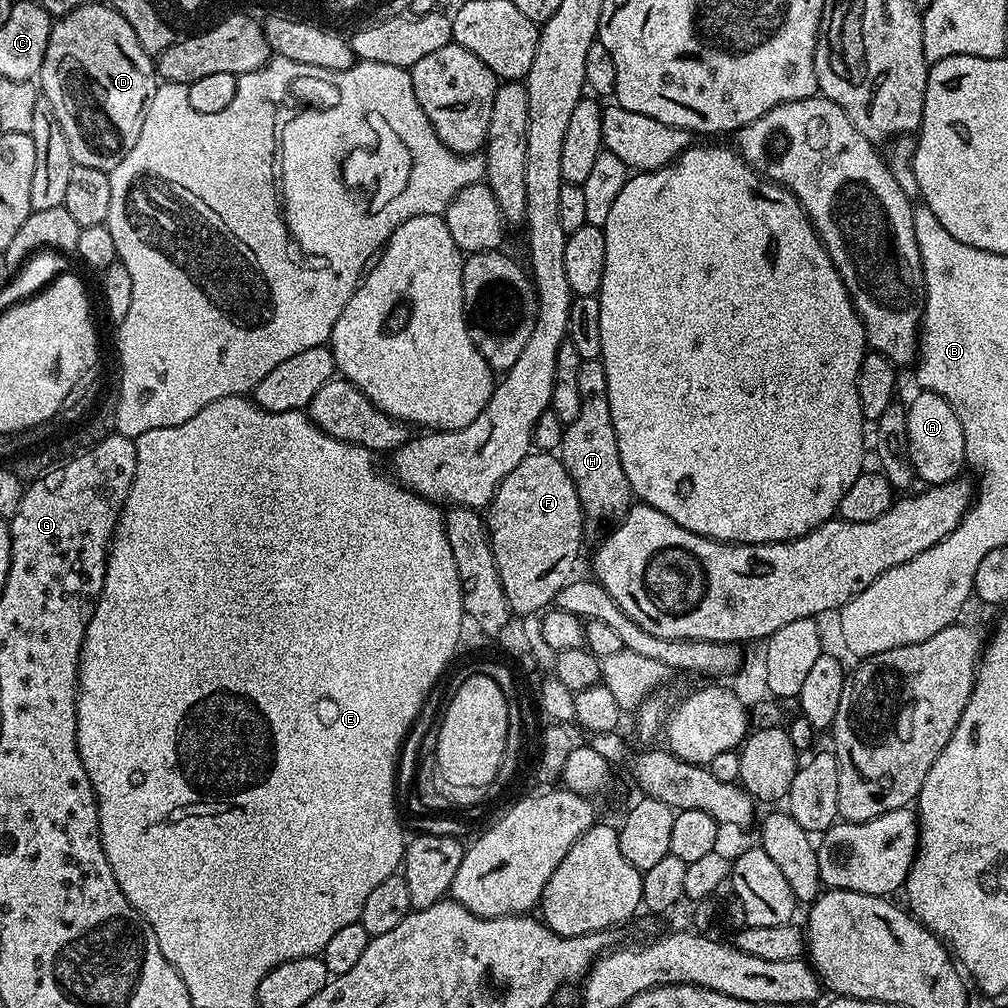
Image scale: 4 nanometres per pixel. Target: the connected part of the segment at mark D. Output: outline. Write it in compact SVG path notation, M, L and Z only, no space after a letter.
M86 2L81 8L76 8L70 14L59 17L53 23L50 30L50 42L46 46L46 58L42 58L38 88L50 102L50 106L54 110L54 118L58 118L58 122L62 126L62 134L66 134L66 142L70 146L73 164L94 166L103 172L108 172L114 166L118 166L118 162L122 162L122 158L126 158L126 154L130 154L134 142L138 142L138 134L142 134L142 122L146 118L148 103L157 87L158 73L153 57L148 56L146 50L142 50L142 46L138 42L138 34L134 34L134 26L130 26L130 22L126 22L126 18L122 18L122 14L118 14L118 10L114 10L102 2L96 2L96 4Z

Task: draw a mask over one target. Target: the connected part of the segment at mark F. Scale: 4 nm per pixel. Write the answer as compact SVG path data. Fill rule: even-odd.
M533 450L528 453L526 458L522 458L522 462L518 466L514 466L514 470L510 470L510 474L506 474L506 478L502 478L494 498L487 506L486 523L488 537L491 540L494 558L497 562L498 574L501 576L501 584L505 588L505 596L511 611L520 618L531 612L543 613L555 601L556 595L562 590L562 586L566 586L569 580L573 579L575 572L572 571L576 568L576 559L580 556L580 543L584 540L584 528L586 529L584 511L578 502L578 490L574 490L574 482L570 478L566 466L560 461L559 455Z

